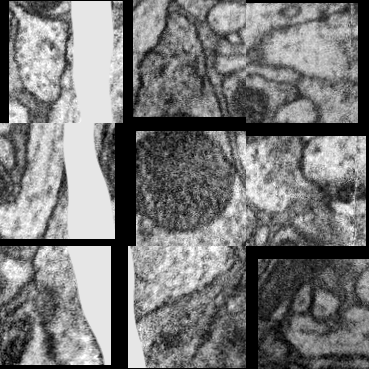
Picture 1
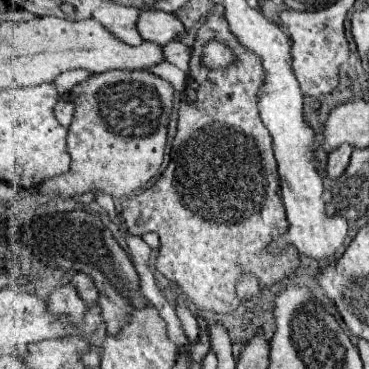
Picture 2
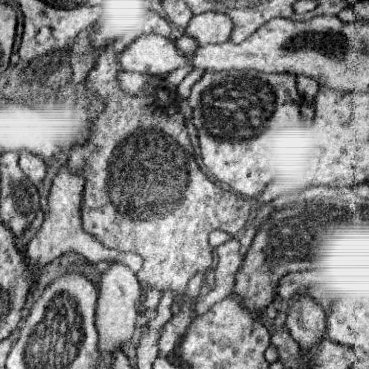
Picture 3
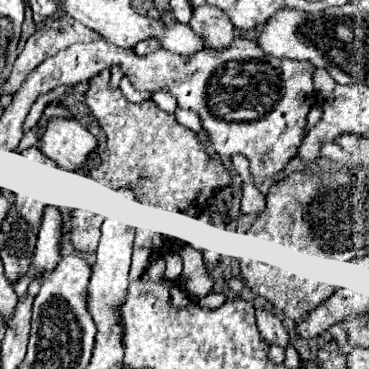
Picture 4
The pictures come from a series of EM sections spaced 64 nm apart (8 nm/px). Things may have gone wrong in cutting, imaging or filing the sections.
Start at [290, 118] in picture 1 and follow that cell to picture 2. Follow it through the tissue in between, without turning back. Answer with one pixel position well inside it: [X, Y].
[64, 108]

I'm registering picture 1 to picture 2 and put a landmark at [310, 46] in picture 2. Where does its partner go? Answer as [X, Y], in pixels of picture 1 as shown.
[49, 47]

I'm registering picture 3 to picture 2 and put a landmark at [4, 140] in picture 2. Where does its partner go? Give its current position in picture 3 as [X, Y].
[364, 140]

